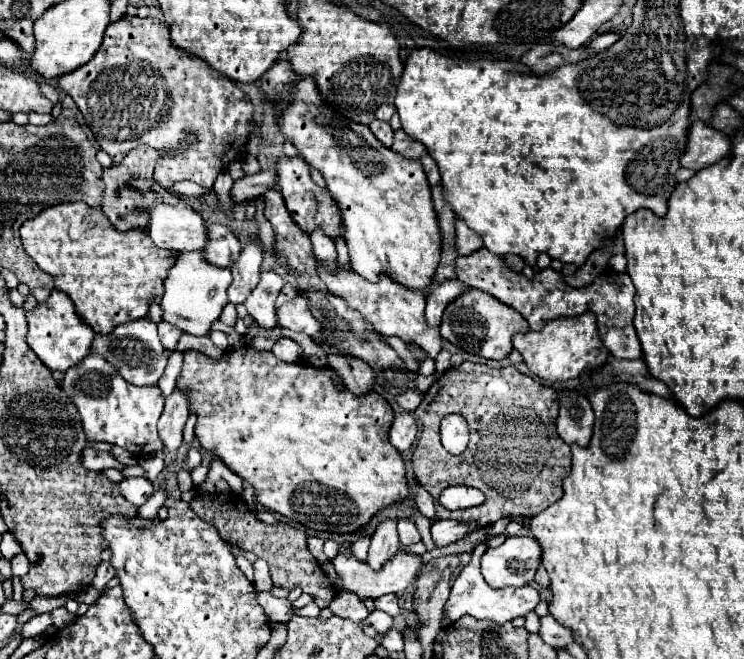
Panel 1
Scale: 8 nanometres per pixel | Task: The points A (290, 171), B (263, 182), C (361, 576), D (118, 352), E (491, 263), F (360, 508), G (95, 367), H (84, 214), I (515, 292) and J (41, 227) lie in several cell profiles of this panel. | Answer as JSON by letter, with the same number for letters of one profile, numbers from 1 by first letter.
{"A":1,"B":2,"C":3,"D":4,"E":5,"F":6,"G":7,"H":8,"I":5,"J":8}

